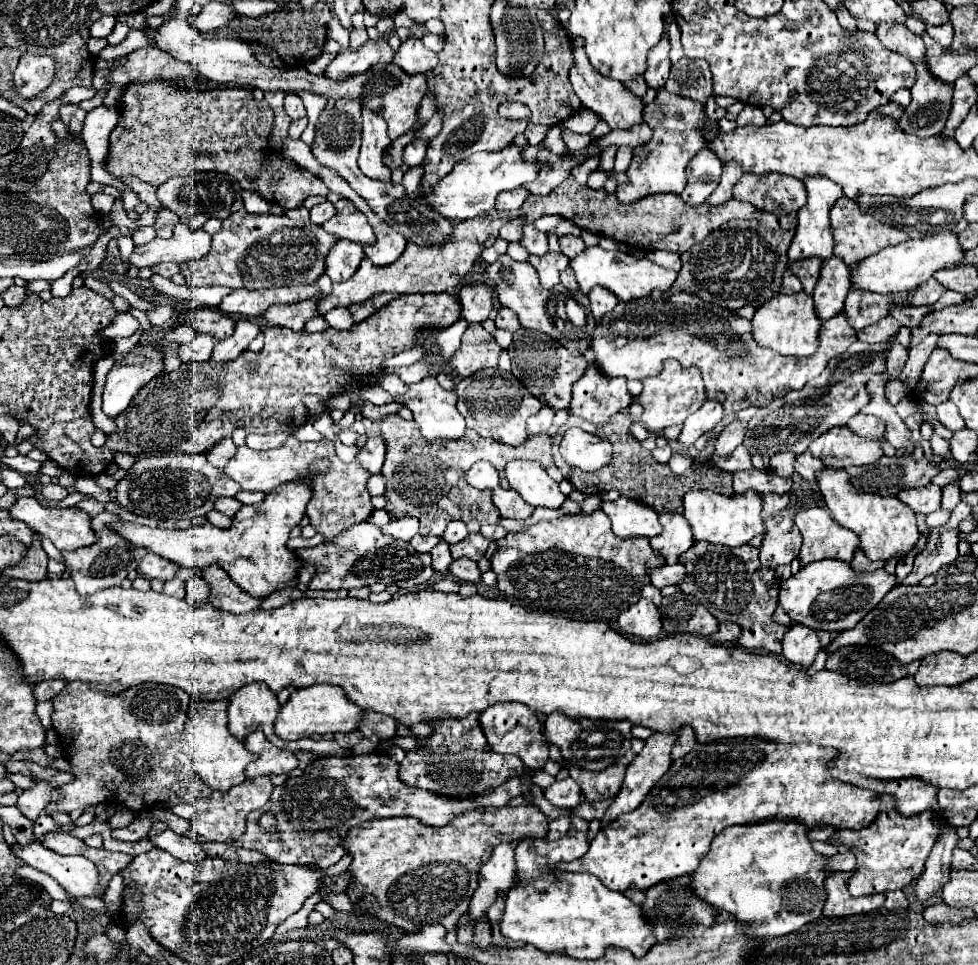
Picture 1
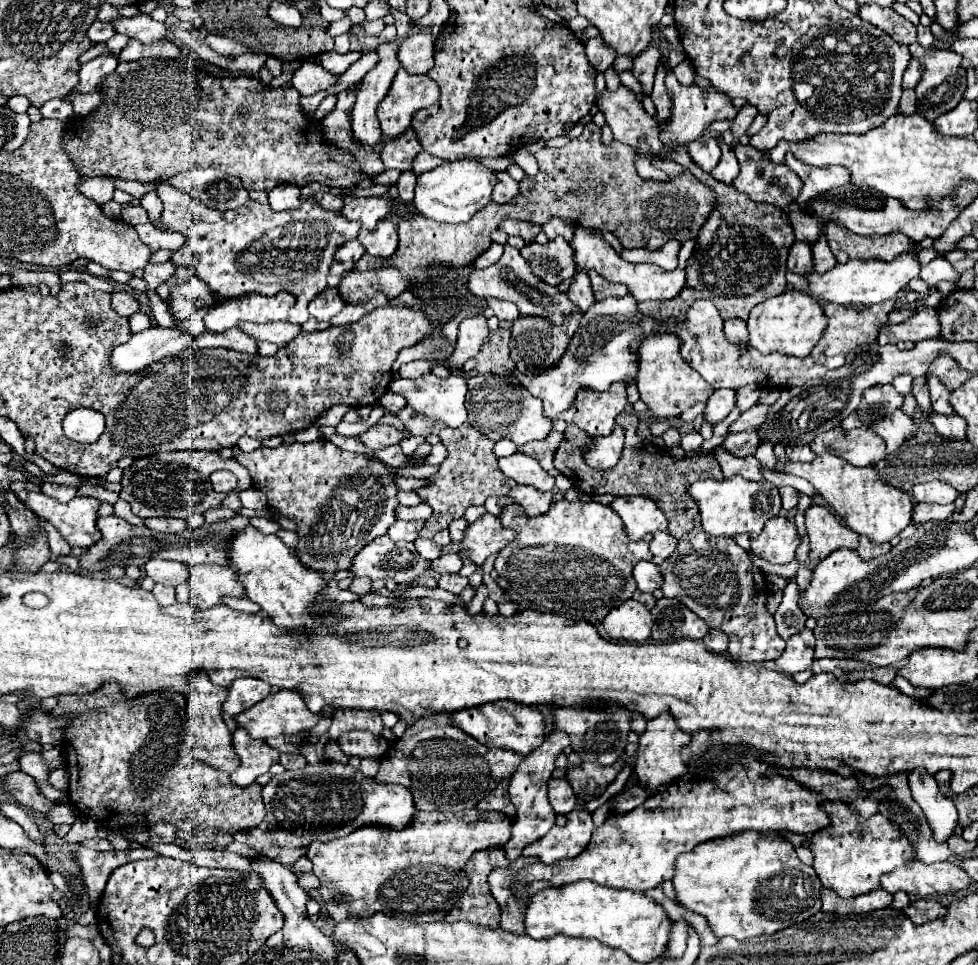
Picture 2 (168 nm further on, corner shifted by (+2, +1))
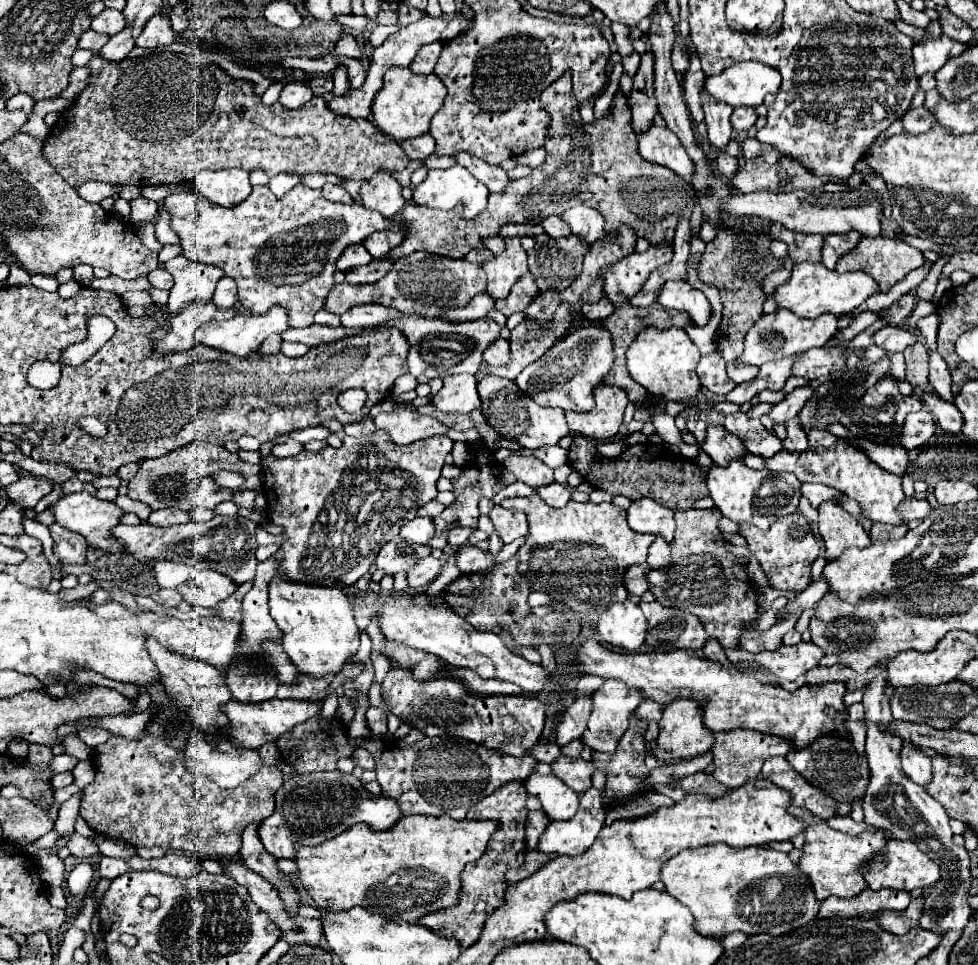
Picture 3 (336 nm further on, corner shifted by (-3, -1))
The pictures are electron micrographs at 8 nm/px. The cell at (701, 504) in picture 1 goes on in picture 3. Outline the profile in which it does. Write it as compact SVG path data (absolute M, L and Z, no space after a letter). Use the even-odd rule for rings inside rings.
M731 462L729 468L715 466L707 474L707 488L711 492L711 498L715 506L721 510L721 514L737 524L749 522L755 524L759 530L769 530L769 526L787 514L793 514L797 510L801 492L801 482L793 478L793 474L773 474L769 470L751 470L743 462Z

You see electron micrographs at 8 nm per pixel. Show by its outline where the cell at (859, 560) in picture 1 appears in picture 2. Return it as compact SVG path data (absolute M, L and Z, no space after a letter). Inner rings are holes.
M860 536L860 546L858 546L858 552L864 560L868 558L876 558L880 554L886 554L892 546L890 544L872 544L872 540L868 540L866 536Z

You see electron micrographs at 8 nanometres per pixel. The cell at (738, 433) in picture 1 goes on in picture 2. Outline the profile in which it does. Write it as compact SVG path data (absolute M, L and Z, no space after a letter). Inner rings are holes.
M756 404L754 408L746 410L730 426L730 432L754 432L754 430L758 430L764 424L764 420L766 420L766 416L768 416L770 410L772 410L772 406L768 406L768 404Z

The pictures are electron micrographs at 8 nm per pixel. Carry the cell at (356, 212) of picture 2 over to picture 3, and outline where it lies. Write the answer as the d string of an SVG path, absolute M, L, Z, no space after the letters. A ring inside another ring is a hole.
M385 172L373 174L373 178L361 186L359 196L361 206L379 212L383 218L393 218L405 206L399 182Z

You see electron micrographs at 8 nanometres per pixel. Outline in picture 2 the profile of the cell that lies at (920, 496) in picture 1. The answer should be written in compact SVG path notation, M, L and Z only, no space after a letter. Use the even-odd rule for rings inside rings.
M926 482L926 484L916 484L912 488L912 494L916 496L918 502L934 502L934 504L950 504L954 502L960 492L956 488L952 488L946 482Z

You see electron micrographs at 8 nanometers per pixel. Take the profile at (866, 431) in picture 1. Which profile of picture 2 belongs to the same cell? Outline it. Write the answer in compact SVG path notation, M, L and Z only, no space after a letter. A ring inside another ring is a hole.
M894 410L894 414L890 418L876 420L870 426L870 430L874 430L878 436L884 438L888 452L896 452L906 440L916 436L918 426L912 416L904 414L902 410Z

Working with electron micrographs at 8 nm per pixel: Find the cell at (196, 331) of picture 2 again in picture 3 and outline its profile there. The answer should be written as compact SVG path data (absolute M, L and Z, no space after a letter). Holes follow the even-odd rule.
M223 276L217 282L217 290L215 290L215 296L213 296L213 304L219 310L227 310L227 308L233 308L237 304L237 286L235 286L235 282L229 276Z

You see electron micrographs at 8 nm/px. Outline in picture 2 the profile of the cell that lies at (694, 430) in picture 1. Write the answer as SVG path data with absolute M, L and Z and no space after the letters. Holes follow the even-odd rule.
M728 388L714 390L714 394L708 400L704 420L714 422L714 424L716 422L722 422L734 410L734 406L736 406L736 392L728 390Z

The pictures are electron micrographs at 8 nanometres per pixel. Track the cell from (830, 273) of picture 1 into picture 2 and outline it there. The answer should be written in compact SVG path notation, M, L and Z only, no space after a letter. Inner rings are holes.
M824 234L812 244L812 254L814 254L814 270L818 274L824 274L824 272L828 272L830 268L836 266L836 258L832 256Z

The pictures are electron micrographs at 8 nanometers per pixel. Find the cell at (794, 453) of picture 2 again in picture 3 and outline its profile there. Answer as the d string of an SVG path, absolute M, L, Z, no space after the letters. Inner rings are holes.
M791 418L789 422L785 422L787 426L787 440L783 442L783 448L789 452L807 452L809 450L809 442L807 442L807 434L801 428L799 418Z

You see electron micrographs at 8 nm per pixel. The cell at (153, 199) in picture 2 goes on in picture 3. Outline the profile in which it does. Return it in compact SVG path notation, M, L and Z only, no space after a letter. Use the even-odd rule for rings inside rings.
M161 208L155 222L155 236L161 244L179 244L179 236L171 230L171 214Z

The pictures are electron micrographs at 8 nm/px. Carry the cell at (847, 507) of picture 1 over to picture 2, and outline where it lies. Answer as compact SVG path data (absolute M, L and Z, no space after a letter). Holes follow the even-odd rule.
M824 452L822 456L816 456L808 464L786 462L786 472L806 478L814 488L818 488L820 496L832 506L832 510L846 520L848 528L862 536L868 536L872 542L890 542L910 524L912 514L910 498L902 490L884 484L878 478L876 468L858 468L840 456Z

